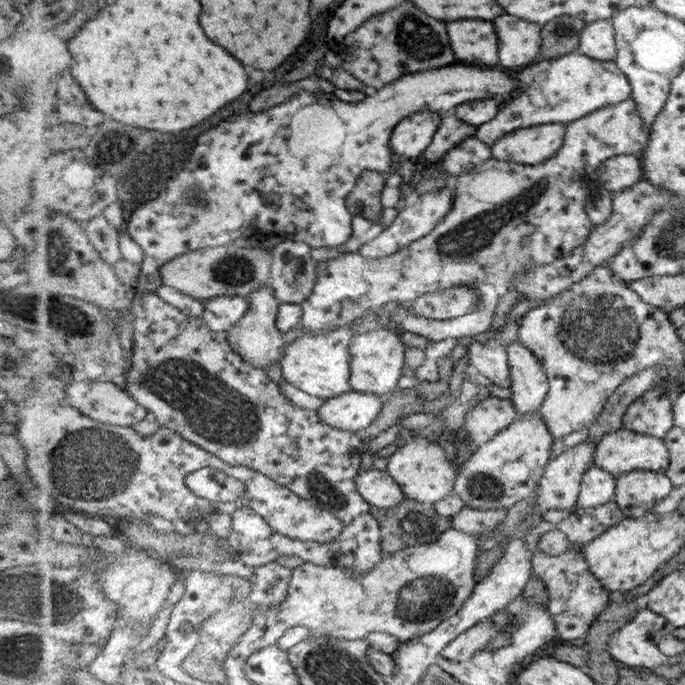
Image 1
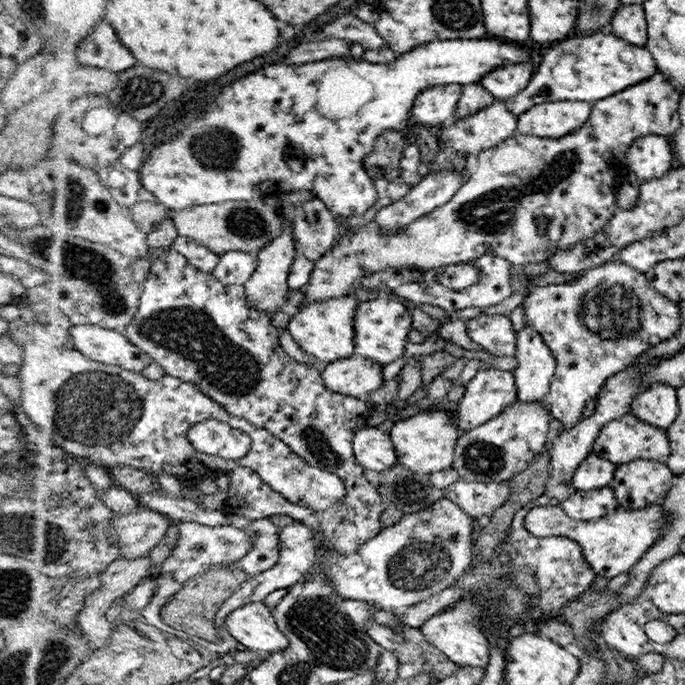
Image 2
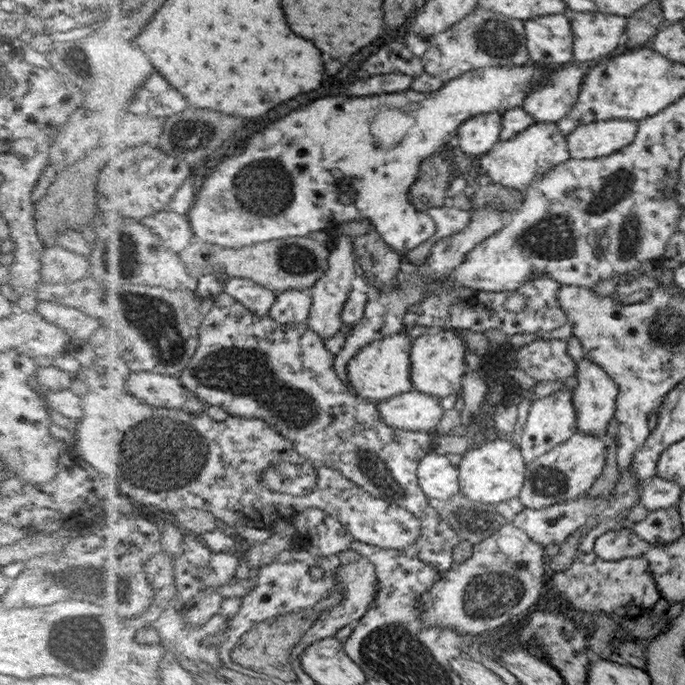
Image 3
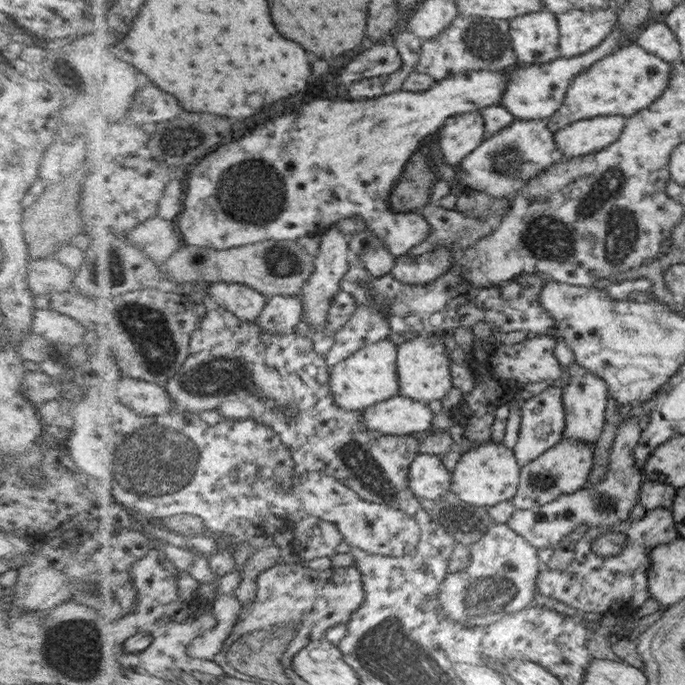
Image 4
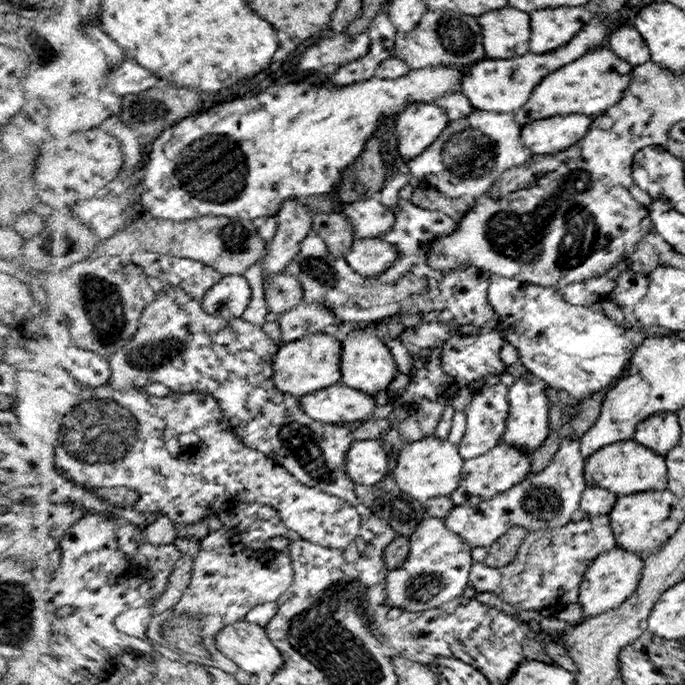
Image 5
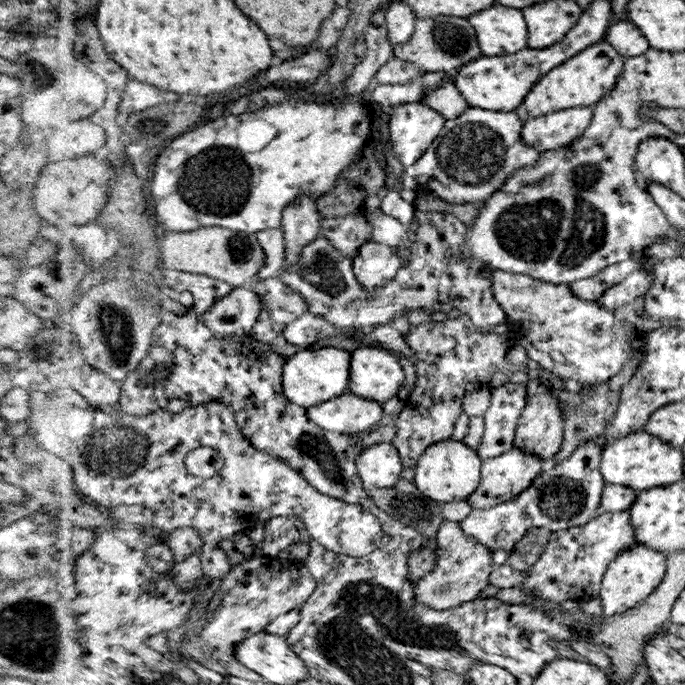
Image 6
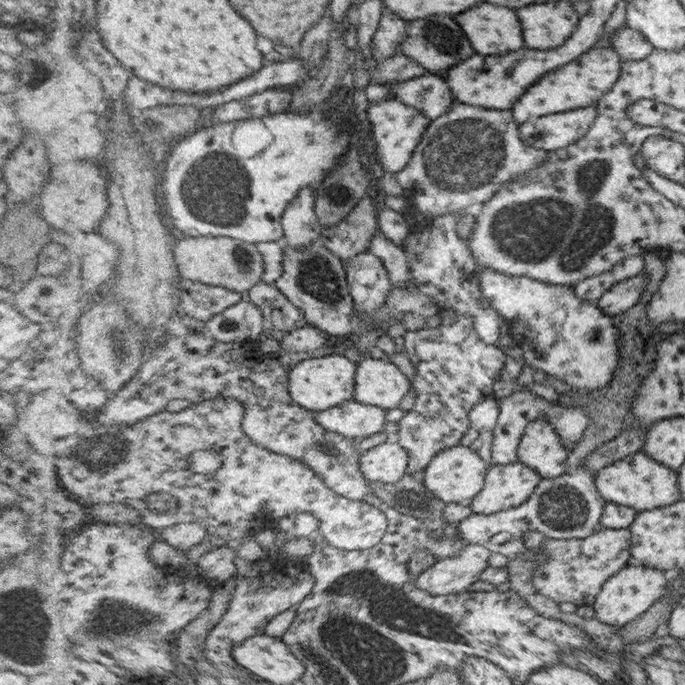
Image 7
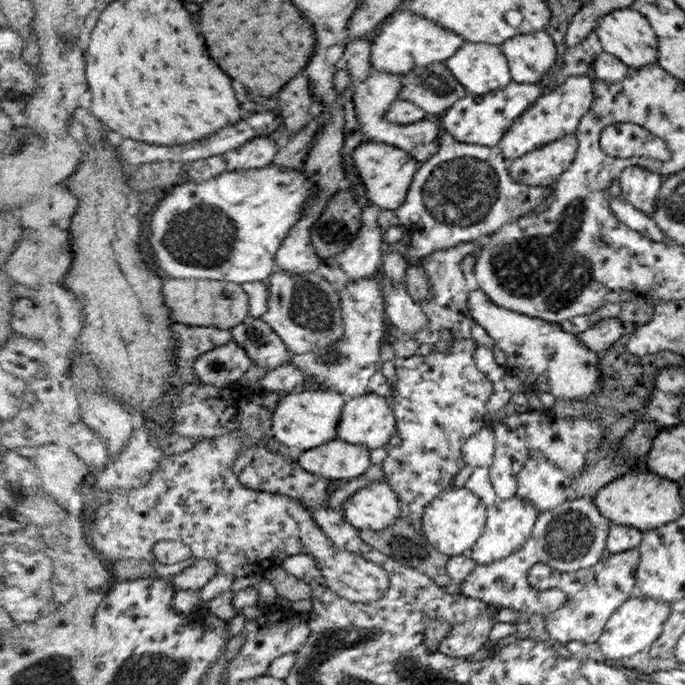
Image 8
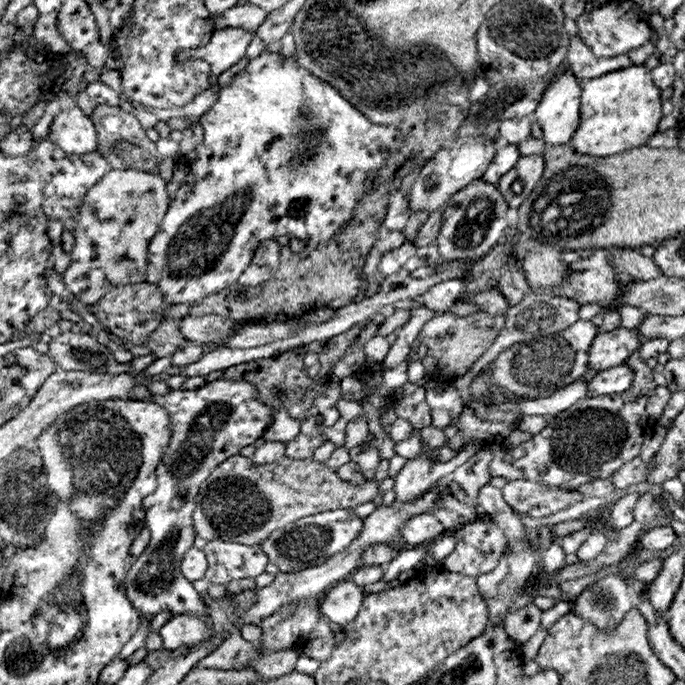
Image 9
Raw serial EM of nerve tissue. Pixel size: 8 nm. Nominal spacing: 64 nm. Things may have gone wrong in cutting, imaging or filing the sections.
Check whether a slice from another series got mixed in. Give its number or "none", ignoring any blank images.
9

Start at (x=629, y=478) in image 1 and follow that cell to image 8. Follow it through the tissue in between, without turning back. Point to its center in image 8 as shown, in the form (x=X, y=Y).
(x=674, y=562)

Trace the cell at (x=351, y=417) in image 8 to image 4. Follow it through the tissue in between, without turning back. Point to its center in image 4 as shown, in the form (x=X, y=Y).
(x=424, y=364)

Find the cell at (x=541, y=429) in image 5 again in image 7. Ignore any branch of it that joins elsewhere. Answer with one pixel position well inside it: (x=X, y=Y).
(x=541, y=448)

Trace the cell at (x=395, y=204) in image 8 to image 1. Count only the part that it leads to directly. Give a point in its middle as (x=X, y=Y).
(x=411, y=137)

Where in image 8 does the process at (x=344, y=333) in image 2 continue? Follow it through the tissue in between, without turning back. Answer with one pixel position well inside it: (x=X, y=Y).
(x=307, y=420)

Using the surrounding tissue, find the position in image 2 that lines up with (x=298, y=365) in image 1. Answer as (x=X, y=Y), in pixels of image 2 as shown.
(x=308, y=323)

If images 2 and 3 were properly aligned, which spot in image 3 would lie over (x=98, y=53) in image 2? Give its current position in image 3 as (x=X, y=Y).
(x=143, y=99)

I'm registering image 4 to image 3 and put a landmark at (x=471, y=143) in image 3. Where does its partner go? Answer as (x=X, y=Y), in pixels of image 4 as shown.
(x=459, y=143)

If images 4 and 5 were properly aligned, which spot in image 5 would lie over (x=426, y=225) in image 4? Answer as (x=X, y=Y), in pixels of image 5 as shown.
(x=384, y=213)

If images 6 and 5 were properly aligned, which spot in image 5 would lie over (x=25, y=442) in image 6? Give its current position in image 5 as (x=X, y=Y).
(x=8, y=418)

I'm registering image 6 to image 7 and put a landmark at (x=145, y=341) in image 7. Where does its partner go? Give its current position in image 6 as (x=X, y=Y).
(x=143, y=335)

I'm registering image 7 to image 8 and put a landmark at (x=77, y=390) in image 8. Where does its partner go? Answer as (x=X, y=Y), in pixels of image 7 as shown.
(x=85, y=339)

